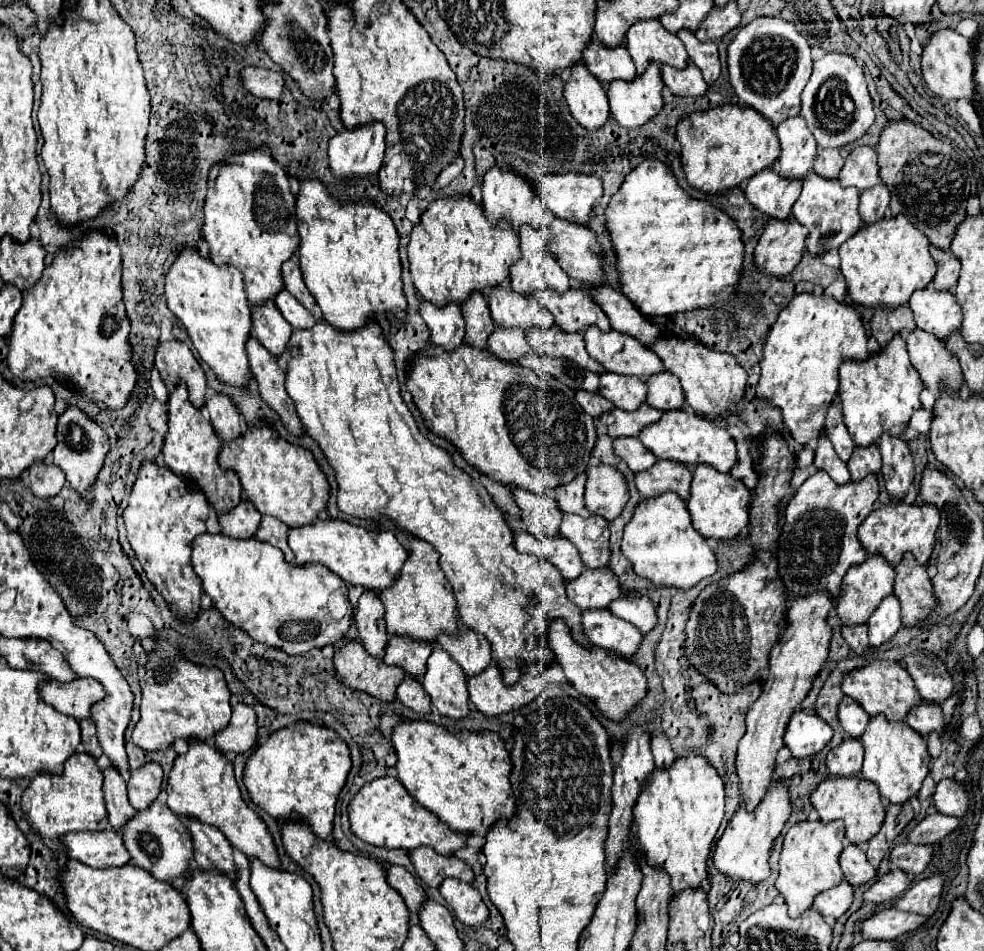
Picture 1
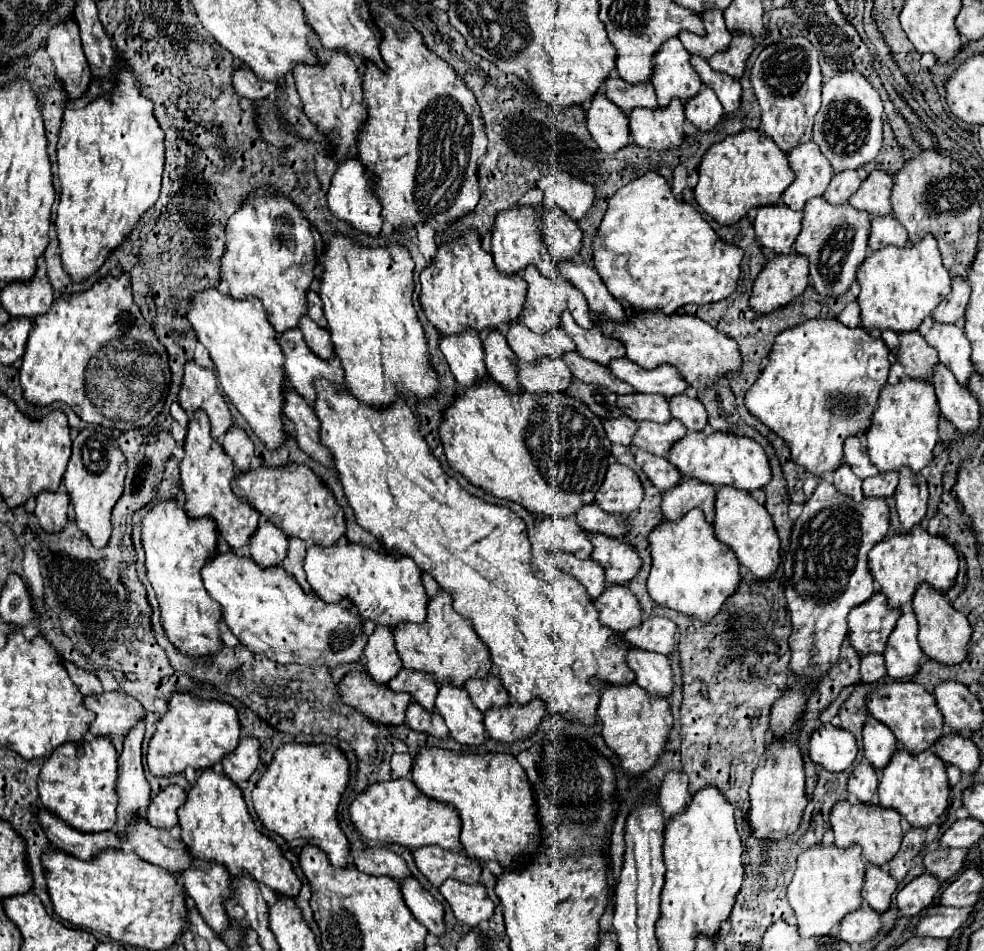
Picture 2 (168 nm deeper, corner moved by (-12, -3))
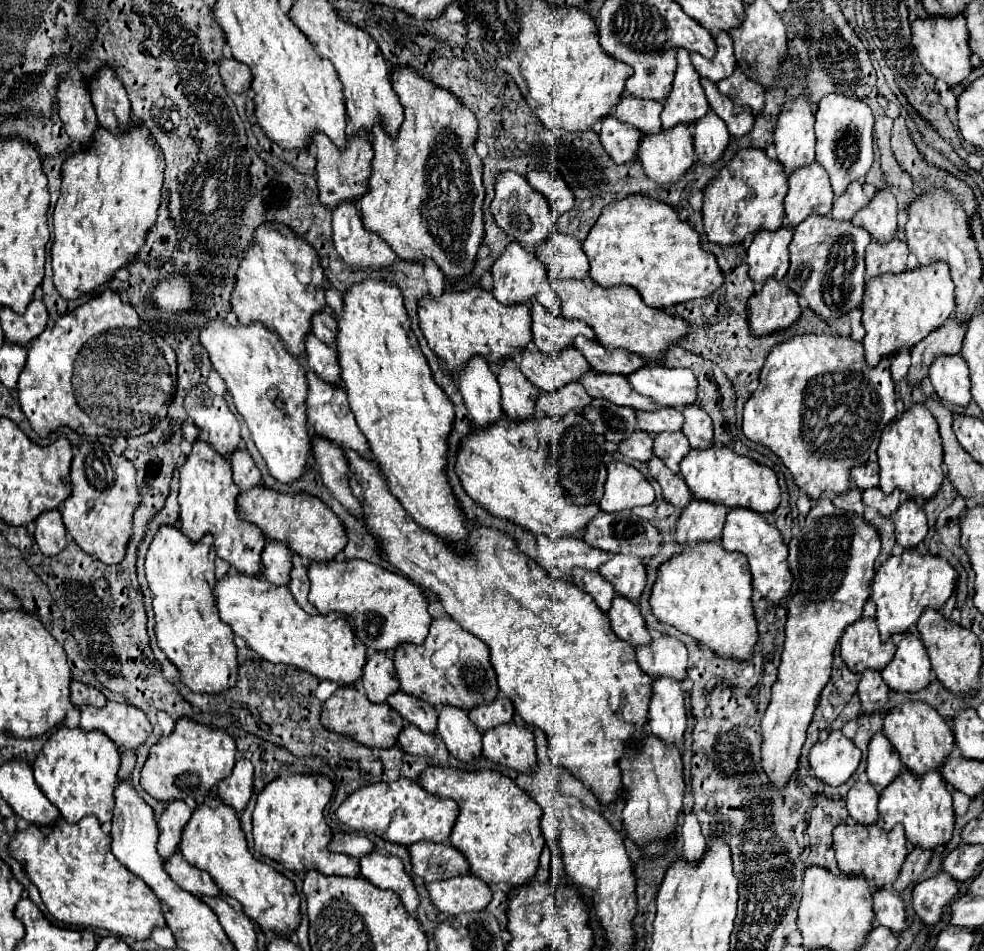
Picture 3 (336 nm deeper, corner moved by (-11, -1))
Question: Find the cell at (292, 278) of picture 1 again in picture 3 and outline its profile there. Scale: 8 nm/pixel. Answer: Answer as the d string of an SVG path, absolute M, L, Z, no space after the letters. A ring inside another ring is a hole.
M323 310L323 312L319 312L319 314L313 316L313 334L315 334L321 342L325 342L325 344L329 344L329 346L335 348L337 326L335 326L335 316L333 316L333 312Z

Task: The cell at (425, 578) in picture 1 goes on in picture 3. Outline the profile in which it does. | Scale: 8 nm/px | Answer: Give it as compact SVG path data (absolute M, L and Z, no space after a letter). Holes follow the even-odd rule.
M435 620L427 640L421 646L399 646L393 654L393 662L401 690L431 706L457 706L461 710L473 710L475 706L491 704L499 692L487 644L453 620Z

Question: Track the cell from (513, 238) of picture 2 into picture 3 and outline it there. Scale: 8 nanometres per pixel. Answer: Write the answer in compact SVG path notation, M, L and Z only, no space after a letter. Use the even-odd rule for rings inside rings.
M509 244L507 250L497 258L495 266L491 268L491 276L493 276L493 296L505 304L505 306L513 306L513 304L531 304L531 300L541 302L553 316L561 316L561 302L555 296L555 290L551 288L551 282L547 278L547 270L545 266L535 258L533 252L523 250L519 244Z

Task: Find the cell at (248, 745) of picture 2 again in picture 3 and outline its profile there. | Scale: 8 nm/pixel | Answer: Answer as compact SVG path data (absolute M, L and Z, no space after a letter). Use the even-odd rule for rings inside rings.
M239 760L229 778L219 782L217 798L231 806L235 812L243 812L253 794L253 764L249 760Z

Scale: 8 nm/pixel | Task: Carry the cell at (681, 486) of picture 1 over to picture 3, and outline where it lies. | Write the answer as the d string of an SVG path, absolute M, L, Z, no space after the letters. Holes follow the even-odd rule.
M691 500L677 520L677 542L699 544L721 538L727 508L703 500Z

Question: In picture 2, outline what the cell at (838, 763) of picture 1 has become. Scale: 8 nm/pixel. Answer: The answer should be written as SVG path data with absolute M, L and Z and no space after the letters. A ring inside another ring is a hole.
M860 762L848 778L848 792L858 802L870 802L878 788L878 774L868 762Z

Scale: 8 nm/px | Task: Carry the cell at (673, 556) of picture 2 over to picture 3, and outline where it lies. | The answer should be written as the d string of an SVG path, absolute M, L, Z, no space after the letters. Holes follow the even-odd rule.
M703 542L697 546L685 544L683 550L691 550L691 552L681 552L679 556L671 558L659 568L659 576L651 594L653 616L659 622L675 626L679 632L691 636L695 642L707 646L711 652L715 652L721 658L751 660L755 654L759 632L757 632L757 620L751 602L753 588L751 588L751 572L747 566L747 558L743 554L723 550L719 542Z

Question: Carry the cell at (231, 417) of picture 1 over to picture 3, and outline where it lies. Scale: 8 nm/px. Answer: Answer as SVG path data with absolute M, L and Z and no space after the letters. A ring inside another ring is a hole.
M237 450L231 456L231 466L233 466L233 482L241 492L247 492L257 484L261 484L261 472L247 450Z

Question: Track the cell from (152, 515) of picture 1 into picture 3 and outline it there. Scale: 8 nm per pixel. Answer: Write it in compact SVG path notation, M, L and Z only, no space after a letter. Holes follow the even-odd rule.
M161 526L159 532L155 534L155 540L151 542L149 552L147 552L147 558L145 558L145 572L147 572L147 582L149 582L149 588L151 588L151 594L153 594L153 610L155 610L155 620L157 620L157 624L155 624L157 644L159 644L159 648L165 652L165 656L169 658L169 662L177 666L181 682L183 682L189 690L201 692L201 694L221 694L221 692L229 690L231 686L235 686L235 682L237 682L237 670L239 670L237 648L235 648L235 642L233 642L235 634L233 634L231 626L227 626L225 622L221 622L219 610L215 608L215 594L213 594L213 588L215 588L217 578L215 578L215 564L213 564L213 562L215 562L215 554L211 554L211 550L213 550L213 538L211 538L211 536L205 536L205 538L201 538L199 542L191 542L191 540L187 540L187 538L181 534L181 530L177 530L175 526Z

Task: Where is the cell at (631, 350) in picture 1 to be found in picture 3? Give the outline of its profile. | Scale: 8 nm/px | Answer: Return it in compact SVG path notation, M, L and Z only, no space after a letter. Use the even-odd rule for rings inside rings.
M645 366L627 380L639 394L649 396L659 406L683 408L697 402L697 382L687 368Z

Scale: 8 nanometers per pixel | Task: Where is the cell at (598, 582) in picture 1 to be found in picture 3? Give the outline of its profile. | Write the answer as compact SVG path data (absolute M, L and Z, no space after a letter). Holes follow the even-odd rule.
M615 596L613 606L609 610L609 620L611 630L631 646L643 646L643 644L647 646L647 642L653 640L639 612L639 606L623 596Z

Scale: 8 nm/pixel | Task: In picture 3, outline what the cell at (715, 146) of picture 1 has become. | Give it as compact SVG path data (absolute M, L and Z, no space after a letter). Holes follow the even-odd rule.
M741 150L729 166L725 166L715 180L703 190L703 226L707 232L707 240L719 246L733 246L745 242L749 234L757 234L759 230L779 230L785 218L783 198L787 194L787 176L779 162L773 162L763 150Z

